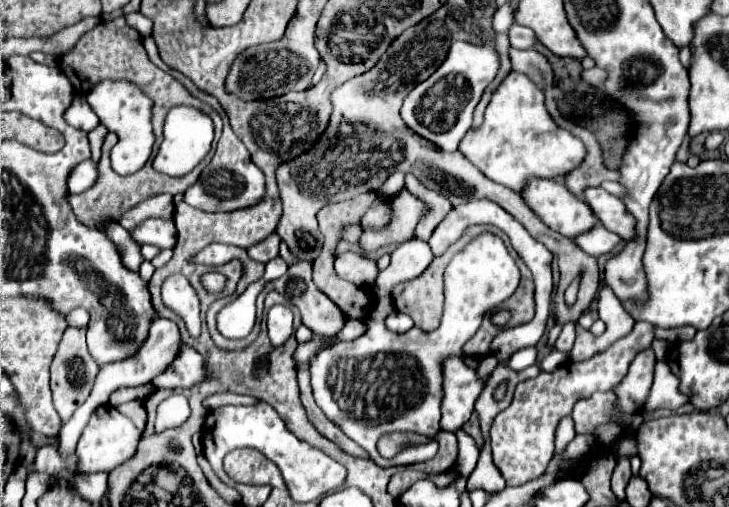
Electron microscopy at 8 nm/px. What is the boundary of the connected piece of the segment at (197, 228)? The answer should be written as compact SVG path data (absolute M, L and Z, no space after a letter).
M265 196L259 204L255 204L255 206L251 206L251 208L245 208L245 210L237 210L237 212L201 212L201 210L197 210L197 208L193 208L193 206L189 206L189 204L183 201L175 204L175 207L175 226L177 226L175 254L173 254L171 262L167 262L159 272L153 274L153 278L151 278L151 282L149 282L149 292L151 292L151 296L153 296L153 304L155 304L157 312L159 312L163 318L175 320L175 314L173 314L173 312L163 312L161 284L163 284L163 280L165 280L167 276L181 272L181 274L193 284L195 292L199 294L201 314L203 314L203 328L205 328L205 312L207 312L207 308L211 306L211 302L215 302L215 300L221 298L221 296L231 296L231 294L235 292L235 286L237 286L237 282L239 282L239 278L241 278L241 262L237 259L233 259L226 263L226 266L223 265L217 268L221 274L227 276L227 288L225 288L219 296L209 296L209 294L203 290L203 286L199 284L199 278L201 278L203 272L207 272L207 270L211 270L211 268L209 268L209 266L197 266L197 264L193 262L193 256L195 256L197 252L201 252L205 246L209 246L211 242L235 244L235 246L245 248L245 250L251 248L253 244L261 242L263 238L267 238L269 234L275 232L277 220L281 220L281 200L279 200L279 196Z

